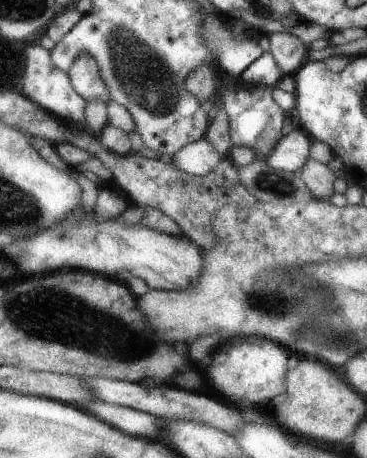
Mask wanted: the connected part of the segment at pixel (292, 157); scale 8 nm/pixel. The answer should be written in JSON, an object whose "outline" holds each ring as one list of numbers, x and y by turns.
{"outline":[[300,128,282,136,267,155,266,163,275,170,296,172,309,158,312,139]]}

